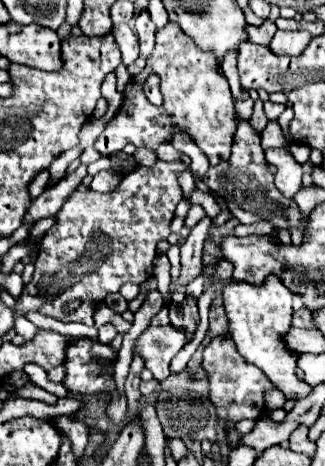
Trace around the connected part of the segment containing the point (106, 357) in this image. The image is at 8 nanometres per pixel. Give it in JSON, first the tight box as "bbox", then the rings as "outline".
{"bbox":[63,338,127,423],"outline":[[[81,338],[79,344],[75,344],[75,348],[69,348],[67,350],[67,364],[63,364],[67,368],[67,376],[63,380],[63,384],[69,388],[69,392],[73,394],[99,394],[99,392],[105,392],[105,394],[111,394],[111,401],[108,406],[107,414],[109,418],[118,423],[125,418],[125,408],[127,408],[127,398],[125,394],[121,394],[117,390],[115,384],[111,384],[113,380],[113,374],[109,368],[109,364],[113,364],[117,360],[117,354],[111,350],[111,346],[107,344],[101,344],[97,340],[89,340],[89,338]]]}

